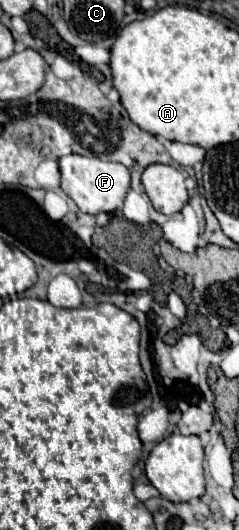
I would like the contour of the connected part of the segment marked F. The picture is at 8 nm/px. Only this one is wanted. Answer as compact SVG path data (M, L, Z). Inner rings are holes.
M69 154L59 160L59 170L61 170L61 190L75 200L81 212L87 214L99 214L99 212L115 212L123 206L123 200L129 190L129 170L119 164L119 162L105 162L99 160L97 156L79 156L79 154Z

